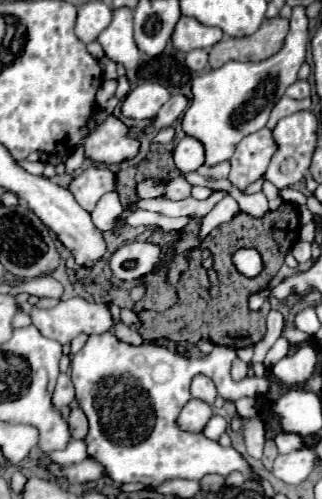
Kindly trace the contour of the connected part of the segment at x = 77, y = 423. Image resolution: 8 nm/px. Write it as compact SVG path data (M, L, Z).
M79 406L71 408L67 424L69 424L69 430L71 430L73 438L83 440L87 436L87 418L85 418L85 414L83 414L83 410Z

